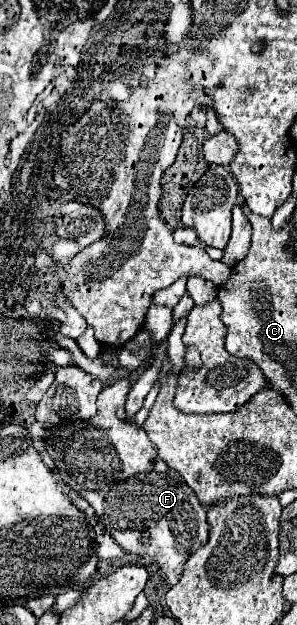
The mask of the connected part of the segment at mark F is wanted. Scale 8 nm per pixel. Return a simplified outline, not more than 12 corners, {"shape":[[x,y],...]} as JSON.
{"shape":[[116,417],[42,425],[50,469],[172,587],[208,541],[206,509]]}

